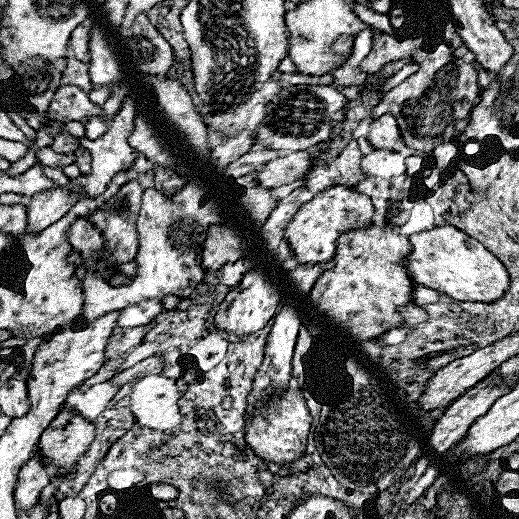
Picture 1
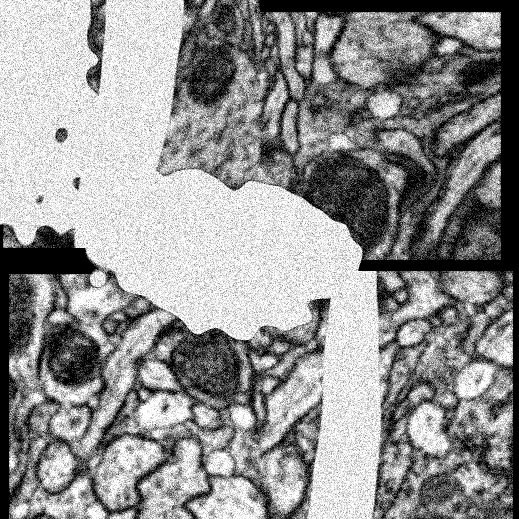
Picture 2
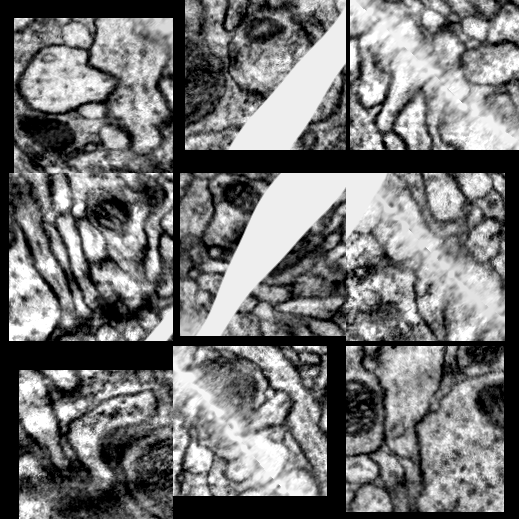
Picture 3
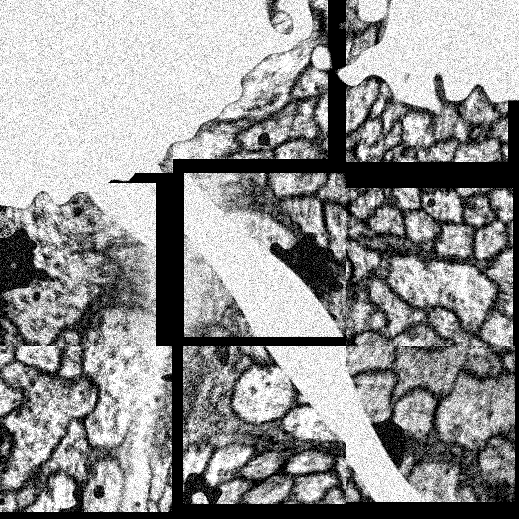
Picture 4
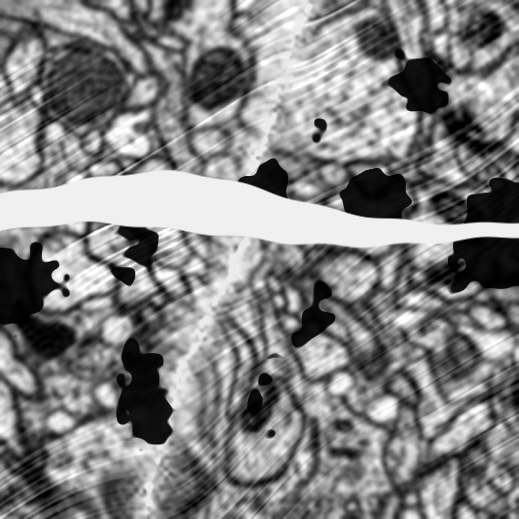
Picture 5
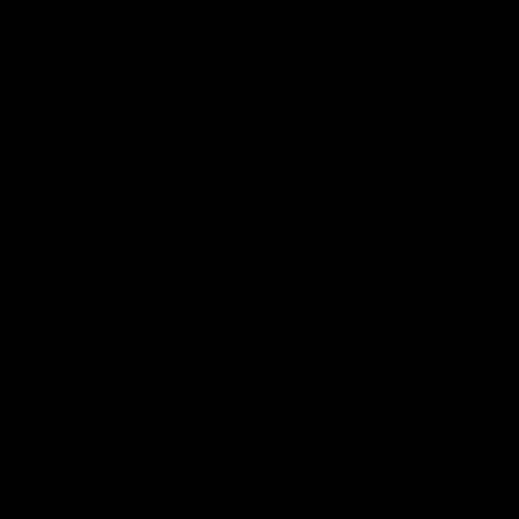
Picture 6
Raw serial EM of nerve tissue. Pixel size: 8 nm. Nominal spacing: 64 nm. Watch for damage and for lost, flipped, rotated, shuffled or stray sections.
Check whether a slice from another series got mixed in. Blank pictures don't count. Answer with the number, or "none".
4

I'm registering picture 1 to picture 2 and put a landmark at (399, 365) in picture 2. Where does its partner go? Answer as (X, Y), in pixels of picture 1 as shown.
(112, 342)

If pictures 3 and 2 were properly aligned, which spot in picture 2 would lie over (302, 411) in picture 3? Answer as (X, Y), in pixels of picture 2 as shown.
(116, 372)

